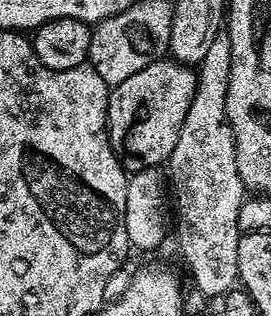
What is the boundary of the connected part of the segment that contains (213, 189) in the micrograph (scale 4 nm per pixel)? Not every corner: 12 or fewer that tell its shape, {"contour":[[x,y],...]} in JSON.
{"contour":[[228,34],[200,61],[167,183],[192,286],[239,283],[247,192]]}

